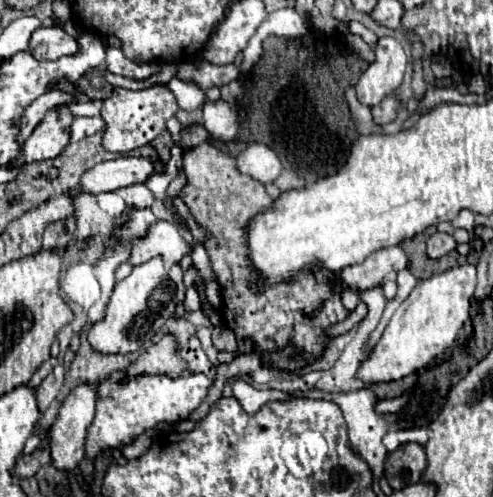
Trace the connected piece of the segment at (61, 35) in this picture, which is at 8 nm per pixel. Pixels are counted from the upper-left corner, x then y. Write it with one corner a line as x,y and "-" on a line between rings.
40,26
32,32
28,48
36,60
58,60
60,56
76,54
78,42
56,26
50,28

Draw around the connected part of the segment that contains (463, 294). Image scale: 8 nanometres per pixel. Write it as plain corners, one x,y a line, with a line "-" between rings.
462,264
436,274
428,280
416,284
410,296
392,314
382,338
372,348
368,358
358,366
356,378
366,384
400,380
418,368
430,364
438,354
442,354
460,332
460,326
468,320
470,302
476,288
476,266

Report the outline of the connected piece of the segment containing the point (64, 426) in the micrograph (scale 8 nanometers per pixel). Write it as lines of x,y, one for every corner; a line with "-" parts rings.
82,384
78,388
74,388
66,400
62,402
58,416
50,428
50,454
52,454
52,466
56,470
62,472
70,472
78,468
78,462
84,458
84,442
86,442
86,434
88,434
88,426
92,424
94,418
94,406
96,406
96,384

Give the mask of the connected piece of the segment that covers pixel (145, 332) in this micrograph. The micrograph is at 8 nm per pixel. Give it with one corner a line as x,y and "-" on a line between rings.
160,256
134,266
128,278
116,282
110,296
112,304
108,306
108,316
92,326
88,334
92,348
104,354
128,354
136,352
140,346
146,346
164,326
164,322
174,314
174,306
184,300
182,276
184,272
180,264
166,268

